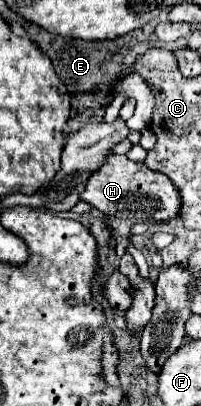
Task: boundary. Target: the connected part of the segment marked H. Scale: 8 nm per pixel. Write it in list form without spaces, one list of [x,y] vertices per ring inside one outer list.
[[[109,154],[105,158],[103,166],[89,176],[85,190],[79,198],[103,214],[131,218],[139,222],[145,222],[147,218],[167,222],[173,220],[175,214],[179,214],[179,192],[175,190],[175,186],[171,186],[169,178],[161,172],[147,168],[143,162],[133,162],[127,156],[119,154]]]

